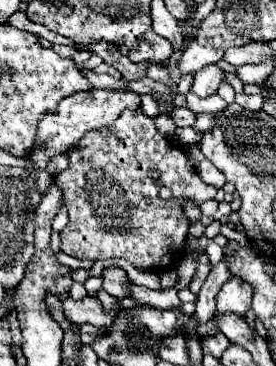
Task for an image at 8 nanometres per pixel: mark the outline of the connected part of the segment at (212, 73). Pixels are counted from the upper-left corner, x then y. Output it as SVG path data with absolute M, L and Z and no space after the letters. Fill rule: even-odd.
M208 65L204 67L204 71L198 71L192 83L192 91L198 97L210 97L216 93L218 85L222 81L222 69L216 65Z

